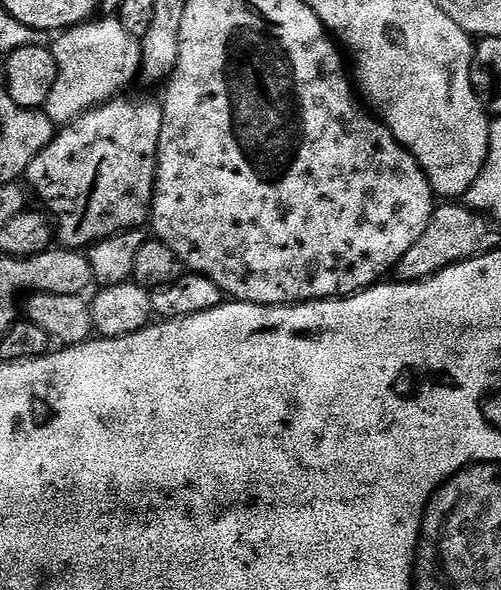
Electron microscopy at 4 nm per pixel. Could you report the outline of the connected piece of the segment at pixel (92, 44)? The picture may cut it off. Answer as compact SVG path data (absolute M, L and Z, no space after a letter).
M115 17L91 19L58 34L52 42L55 64L58 66L57 81L46 99L43 110L57 127L70 126L84 113L94 110L113 98L118 98L122 91L142 70L142 44L138 38L124 29L122 22Z

